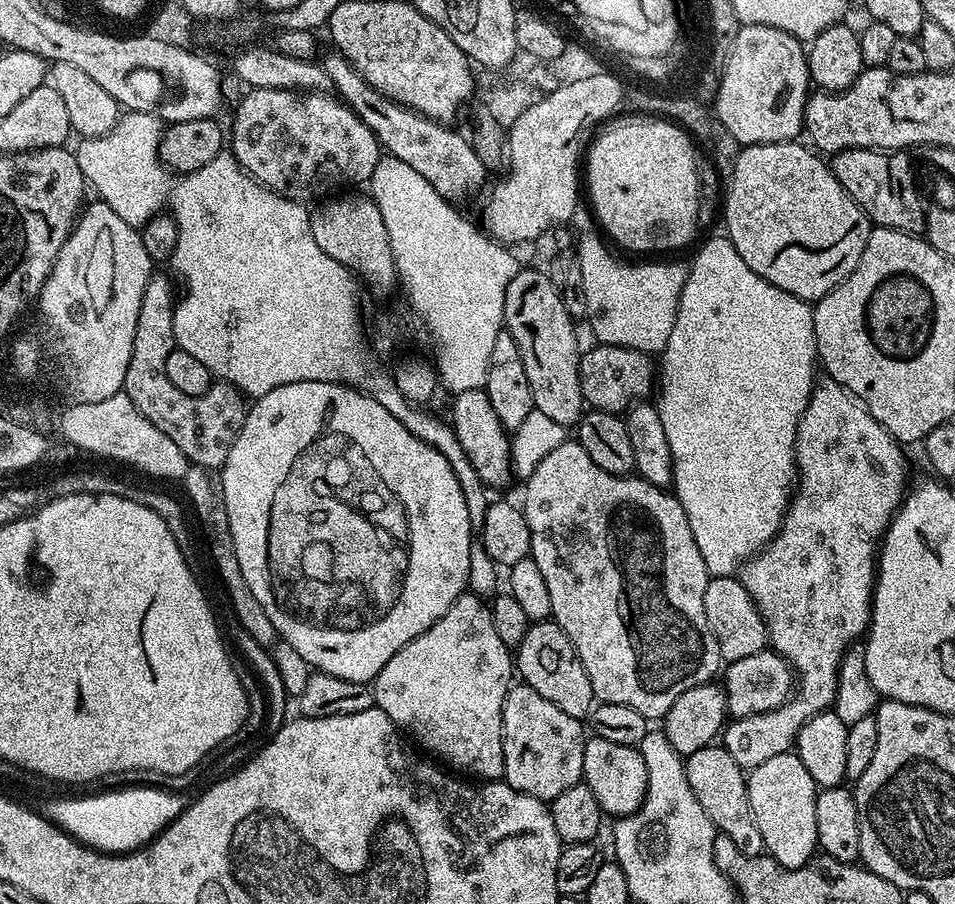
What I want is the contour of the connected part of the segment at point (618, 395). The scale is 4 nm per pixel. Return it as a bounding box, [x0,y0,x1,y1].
[580,343,658,414]

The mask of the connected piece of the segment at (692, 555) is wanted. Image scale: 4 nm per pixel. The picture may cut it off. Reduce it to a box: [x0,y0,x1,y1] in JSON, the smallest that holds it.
[524,439,722,722]

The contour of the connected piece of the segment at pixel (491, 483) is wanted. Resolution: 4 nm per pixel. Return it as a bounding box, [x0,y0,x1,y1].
[450,389,514,490]

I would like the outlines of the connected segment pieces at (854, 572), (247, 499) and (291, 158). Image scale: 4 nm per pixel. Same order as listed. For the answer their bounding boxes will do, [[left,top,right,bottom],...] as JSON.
[[722,374,909,770],[218,380,474,684],[230,88,380,202]]

